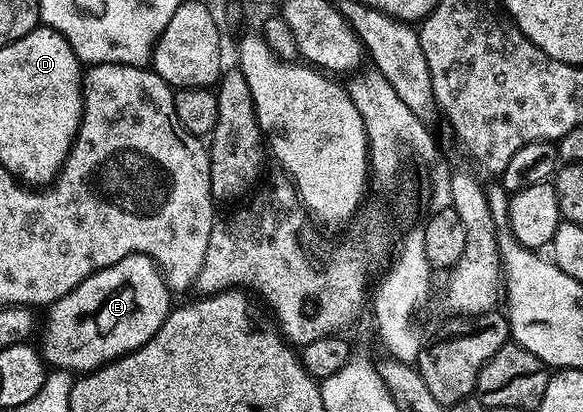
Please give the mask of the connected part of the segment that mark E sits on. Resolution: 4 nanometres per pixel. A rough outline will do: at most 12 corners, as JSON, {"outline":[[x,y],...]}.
{"outline":[[148,255],[96,269],[46,308],[44,364],[90,373],[171,314]]}

